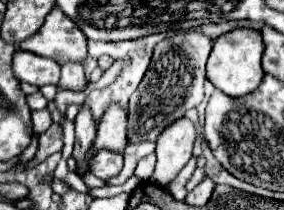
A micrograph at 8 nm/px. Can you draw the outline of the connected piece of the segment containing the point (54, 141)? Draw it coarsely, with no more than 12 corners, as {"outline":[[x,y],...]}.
{"outline":[[53,124],[39,136],[39,150],[25,168],[61,152],[63,128]]}

